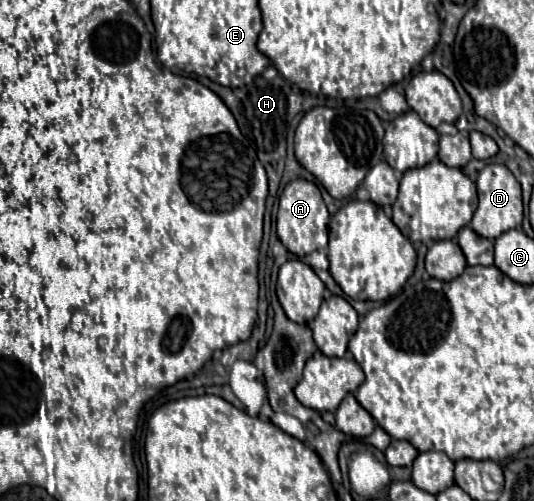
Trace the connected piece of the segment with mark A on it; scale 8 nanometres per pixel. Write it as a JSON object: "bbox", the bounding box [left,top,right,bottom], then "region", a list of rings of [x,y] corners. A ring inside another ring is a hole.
{"bbox":[277,179,329,257],"region":[[[305,179],[291,181],[279,199],[279,211],[277,211],[277,235],[281,243],[293,255],[305,257],[317,249],[327,247],[327,225],[329,225],[329,213],[323,203],[319,187],[315,187],[315,183]]]}

